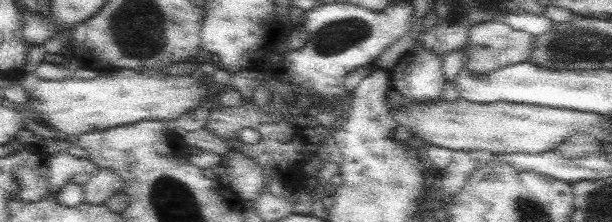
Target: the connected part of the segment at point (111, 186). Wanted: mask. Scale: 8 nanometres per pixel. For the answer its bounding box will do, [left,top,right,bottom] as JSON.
[82,168,124,205]

